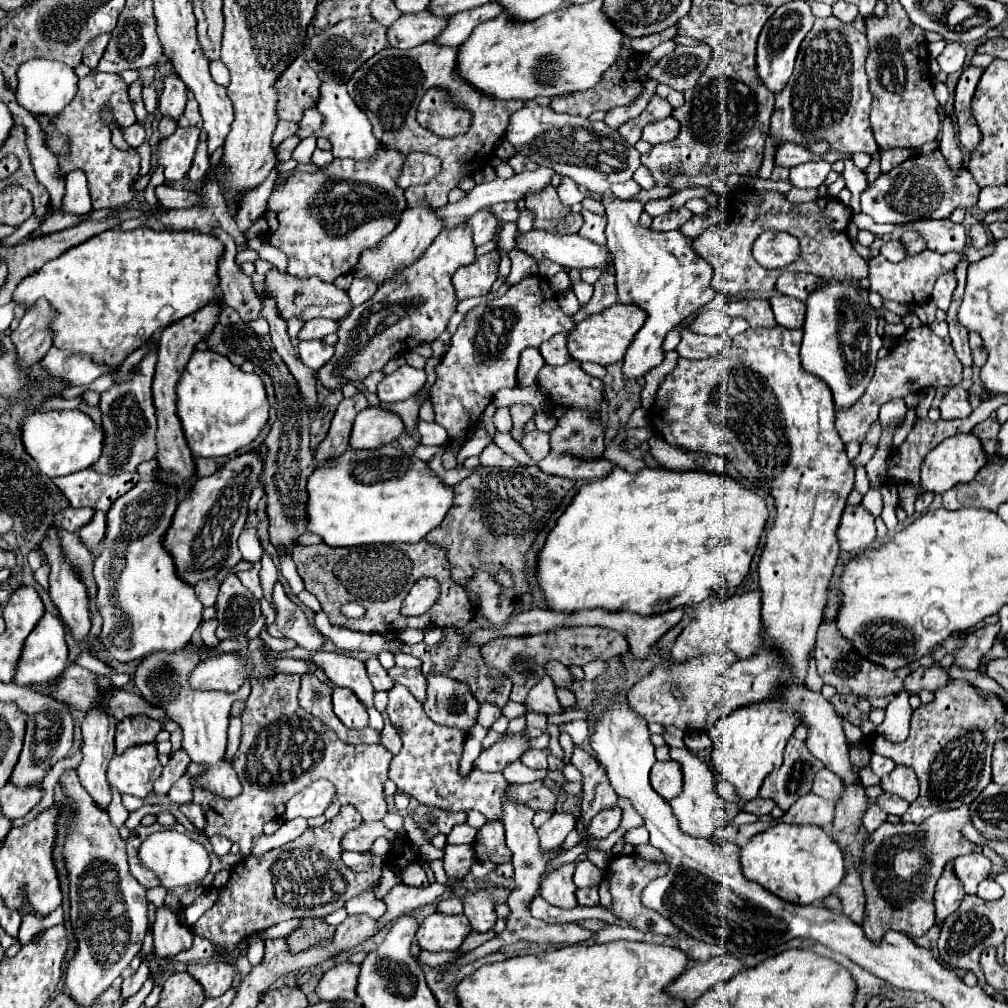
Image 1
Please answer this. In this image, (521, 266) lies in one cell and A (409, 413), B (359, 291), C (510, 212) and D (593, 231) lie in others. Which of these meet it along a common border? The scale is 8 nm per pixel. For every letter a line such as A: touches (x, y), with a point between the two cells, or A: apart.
A: apart
B: apart
C: apart
D: apart

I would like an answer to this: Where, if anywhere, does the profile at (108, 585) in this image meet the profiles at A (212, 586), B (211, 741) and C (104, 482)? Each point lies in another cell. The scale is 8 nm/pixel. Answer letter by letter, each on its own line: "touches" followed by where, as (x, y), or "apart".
A: touches (197, 597)
B: touches (164, 649)
C: touches (122, 495)

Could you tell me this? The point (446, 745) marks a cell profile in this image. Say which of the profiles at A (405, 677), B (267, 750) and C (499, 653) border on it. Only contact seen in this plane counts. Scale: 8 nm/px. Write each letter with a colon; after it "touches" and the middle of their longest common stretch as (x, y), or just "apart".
A: touches (410, 692)
B: touches (388, 766)
C: apart

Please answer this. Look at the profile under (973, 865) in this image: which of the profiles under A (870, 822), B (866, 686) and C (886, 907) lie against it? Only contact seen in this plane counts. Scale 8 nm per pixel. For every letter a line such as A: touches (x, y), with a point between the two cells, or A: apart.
A: apart
B: apart
C: touches (963, 854)

